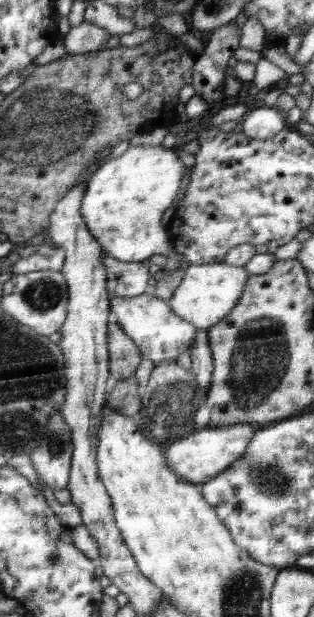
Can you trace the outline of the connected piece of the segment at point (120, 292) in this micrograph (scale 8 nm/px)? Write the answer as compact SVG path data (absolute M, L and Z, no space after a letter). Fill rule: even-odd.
M103 256L107 269L116 274L117 286L114 295L117 297L136 297L149 293L149 269L142 263L121 262Z

